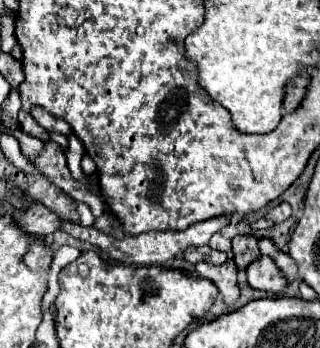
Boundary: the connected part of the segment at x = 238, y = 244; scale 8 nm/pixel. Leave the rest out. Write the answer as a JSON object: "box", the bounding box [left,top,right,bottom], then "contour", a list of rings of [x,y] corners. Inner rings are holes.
{"box":[232,234,258,270],"contour":[[[248,234],[248,236],[234,236],[232,238],[232,254],[238,270],[246,270],[248,264],[252,264],[258,256],[258,238]]]}

